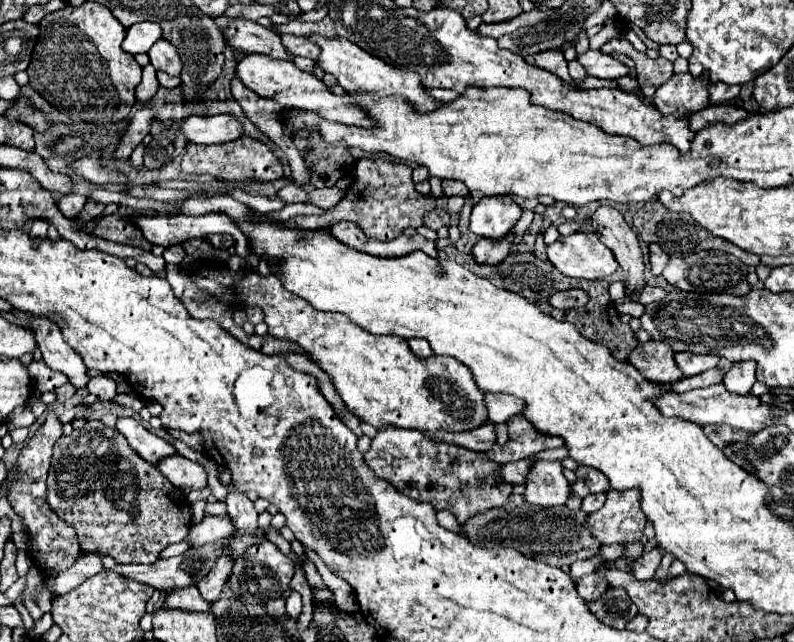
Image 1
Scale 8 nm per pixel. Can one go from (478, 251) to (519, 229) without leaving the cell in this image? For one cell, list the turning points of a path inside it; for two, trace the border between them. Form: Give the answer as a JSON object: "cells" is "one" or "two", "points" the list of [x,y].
{"cells":"two","points":[[510,253],[511,248],[514,247],[513,243],[515,241],[515,233],[511,232]]}

